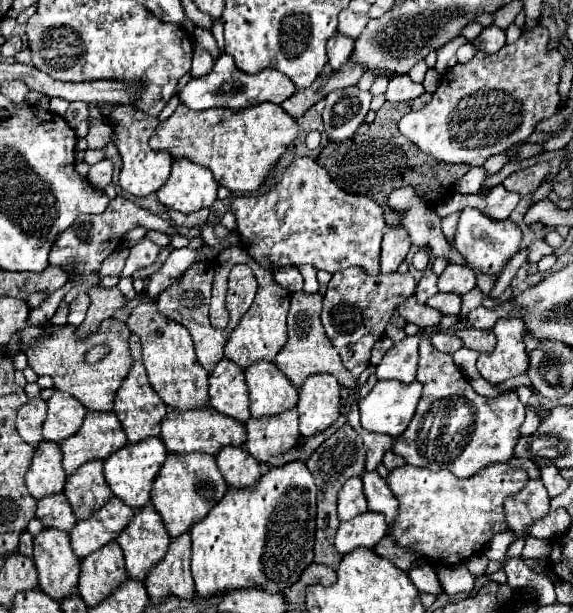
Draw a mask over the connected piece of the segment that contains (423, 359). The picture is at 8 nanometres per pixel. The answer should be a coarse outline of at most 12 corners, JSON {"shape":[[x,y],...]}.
{"shape":[[420,341],[414,419],[392,451],[468,479],[514,457],[526,407],[480,397]]}

